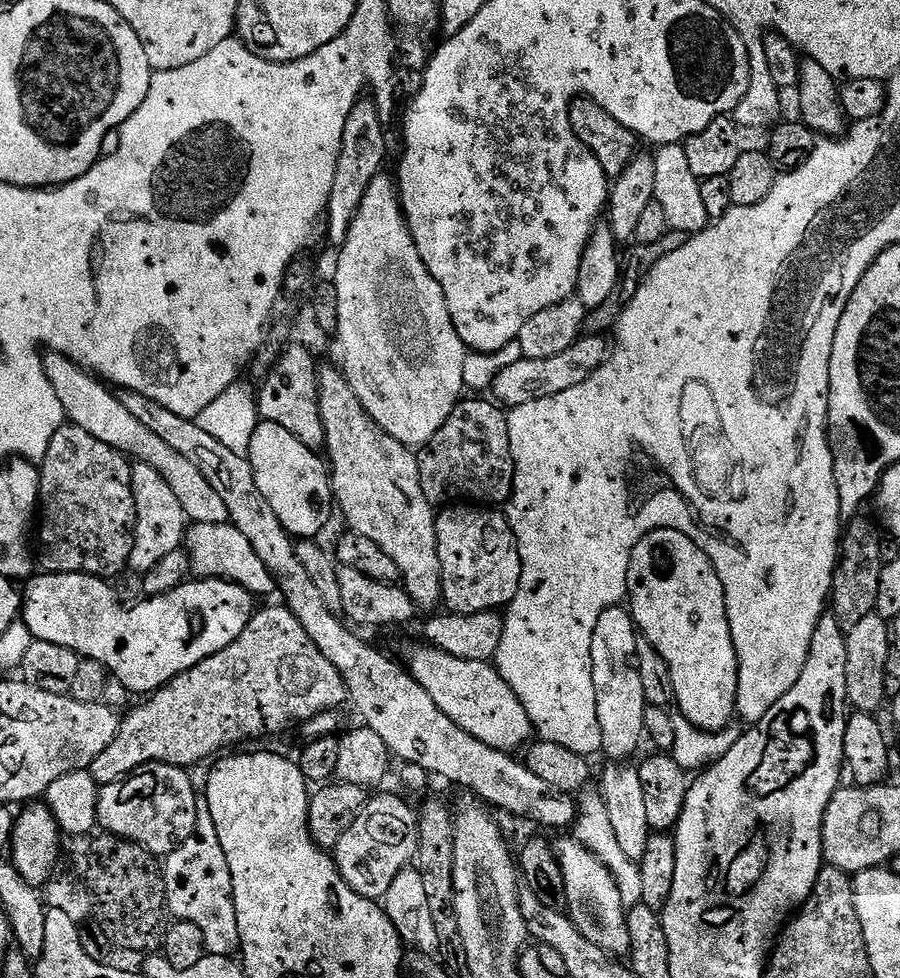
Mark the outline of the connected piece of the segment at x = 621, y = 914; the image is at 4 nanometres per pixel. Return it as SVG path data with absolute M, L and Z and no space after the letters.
M575 838L555 841L556 860L560 863L562 878L566 886L566 913L574 922L576 929L594 946L598 946L613 958L624 958L631 953L630 930L626 905L622 902L622 894L618 894L618 886L602 866L602 862L590 850L579 844Z

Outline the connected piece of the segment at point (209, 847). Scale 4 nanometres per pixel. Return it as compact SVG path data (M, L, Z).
M203 790L197 791L196 801L198 822L194 826L194 834L190 834L190 838L186 838L186 842L182 842L182 846L170 853L162 864L168 899L167 909L177 921L194 923L202 930L205 946L211 955L235 957L240 951L240 935L238 914L234 910L234 886L230 878L230 865L226 863L226 854L222 854L222 842L218 842L218 830L214 830L214 818L210 815L210 802Z

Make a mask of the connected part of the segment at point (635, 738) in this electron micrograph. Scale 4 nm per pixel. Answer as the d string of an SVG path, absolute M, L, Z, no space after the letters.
M617 606L606 610L602 614L602 618L598 618L598 626L594 626L594 642L590 646L590 658L592 659L592 673L594 674L594 694L598 702L598 726L602 726L602 752L603 755L608 755L607 758L612 762L628 762L633 758L632 755L640 748L640 743L645 743L646 737L644 734L644 718L646 715L646 705L644 695L642 694L642 678L636 669L636 641L638 639L638 629L635 622L632 620L631 611L627 607Z

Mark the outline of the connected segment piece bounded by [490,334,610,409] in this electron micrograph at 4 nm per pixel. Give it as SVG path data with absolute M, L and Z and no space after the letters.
M581 335L570 350L562 350L562 354L554 354L554 358L545 360L522 359L514 362L512 366L506 366L502 374L498 374L492 380L490 392L501 405L509 409L522 406L526 402L538 402L542 398L554 398L562 394L562 390L574 390L574 386L580 386L602 366L602 362L608 357L610 344L604 336Z

